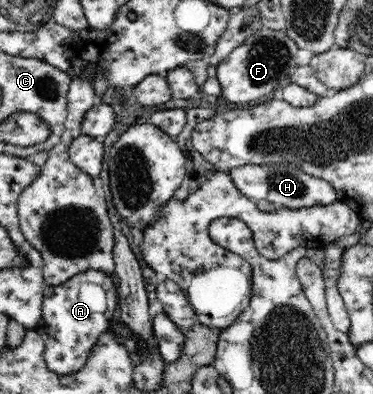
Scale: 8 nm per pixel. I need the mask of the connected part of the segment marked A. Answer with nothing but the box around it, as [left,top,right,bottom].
[33,269,118,375]

